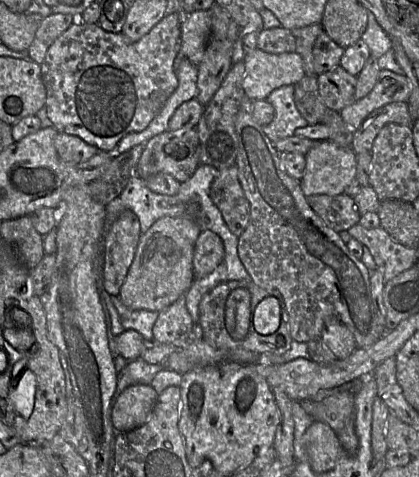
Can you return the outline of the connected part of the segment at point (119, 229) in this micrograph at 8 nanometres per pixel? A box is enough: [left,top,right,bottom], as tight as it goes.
[102,210,141,297]

